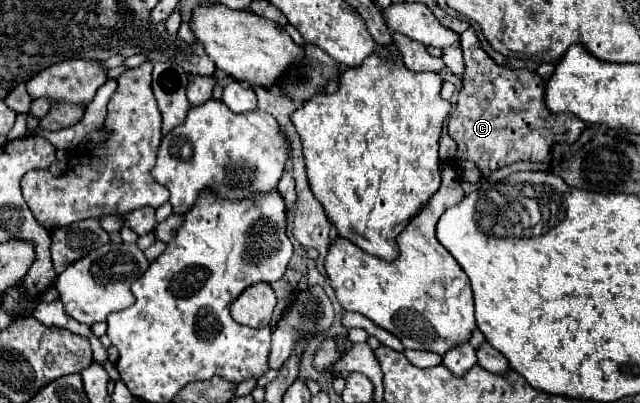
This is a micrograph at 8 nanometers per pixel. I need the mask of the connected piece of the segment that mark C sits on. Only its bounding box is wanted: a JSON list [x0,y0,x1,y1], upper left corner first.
[448,29,584,177]

